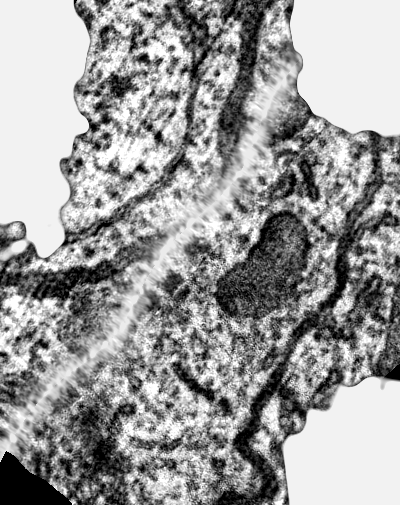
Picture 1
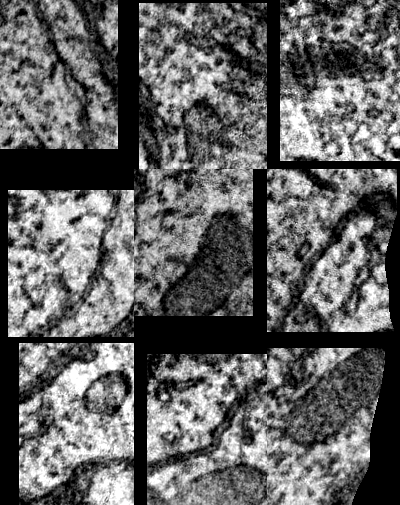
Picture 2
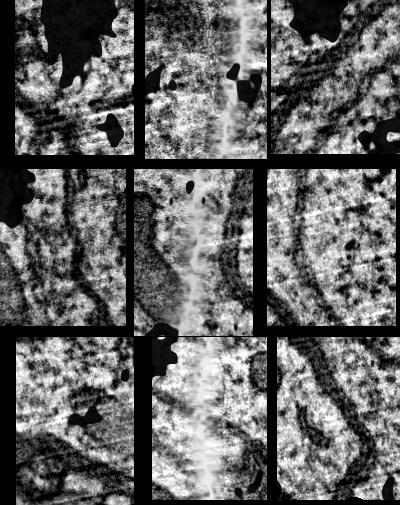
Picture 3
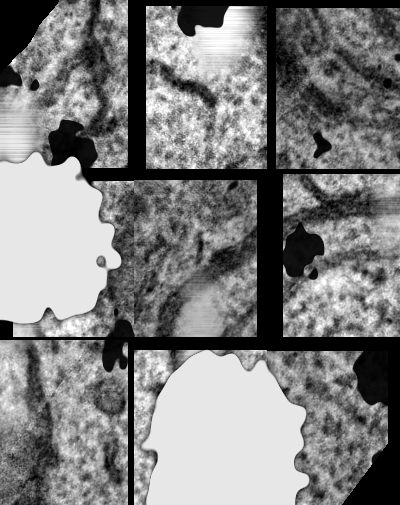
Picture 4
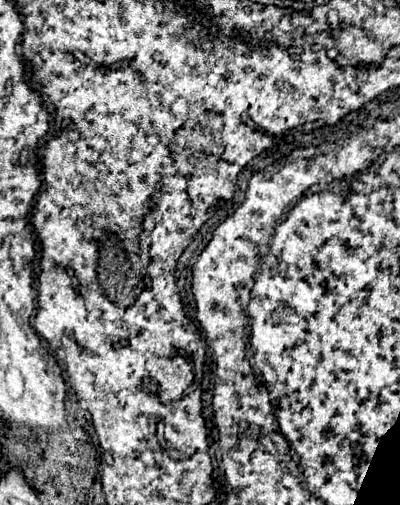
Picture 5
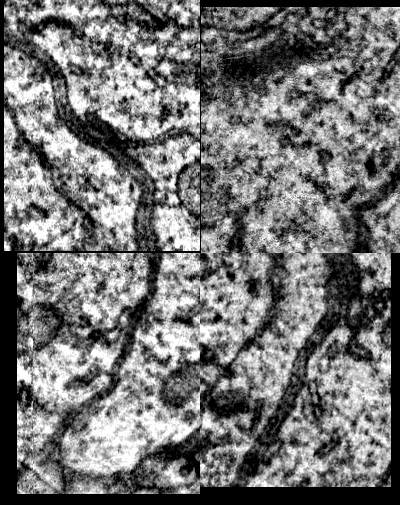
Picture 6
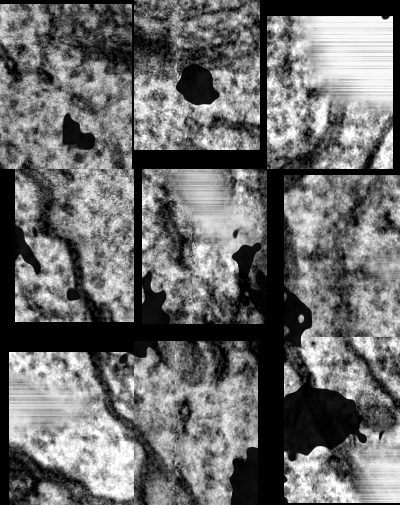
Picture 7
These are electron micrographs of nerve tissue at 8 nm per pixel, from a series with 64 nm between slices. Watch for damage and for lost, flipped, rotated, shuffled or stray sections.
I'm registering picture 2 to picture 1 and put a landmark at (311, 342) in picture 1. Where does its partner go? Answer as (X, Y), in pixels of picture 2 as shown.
(310, 292)

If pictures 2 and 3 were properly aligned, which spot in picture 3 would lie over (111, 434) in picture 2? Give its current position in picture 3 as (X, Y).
(246, 404)

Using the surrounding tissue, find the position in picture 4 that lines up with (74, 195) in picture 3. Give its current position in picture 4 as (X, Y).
(95, 134)

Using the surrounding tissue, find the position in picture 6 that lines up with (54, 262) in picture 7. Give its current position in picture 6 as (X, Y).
(176, 265)

